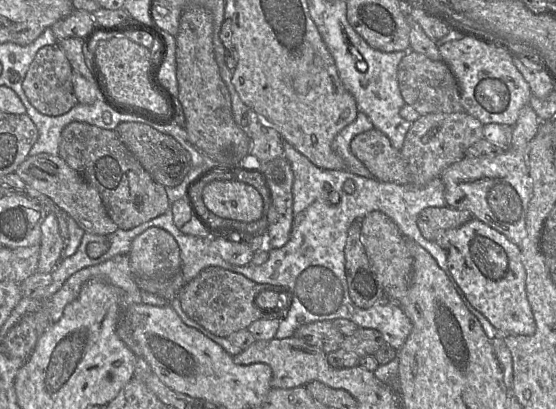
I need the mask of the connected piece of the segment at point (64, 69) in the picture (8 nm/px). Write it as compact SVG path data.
M57 42L41 48L26 73L22 88L36 110L47 116L60 116L78 104L72 83L73 69L65 52Z

